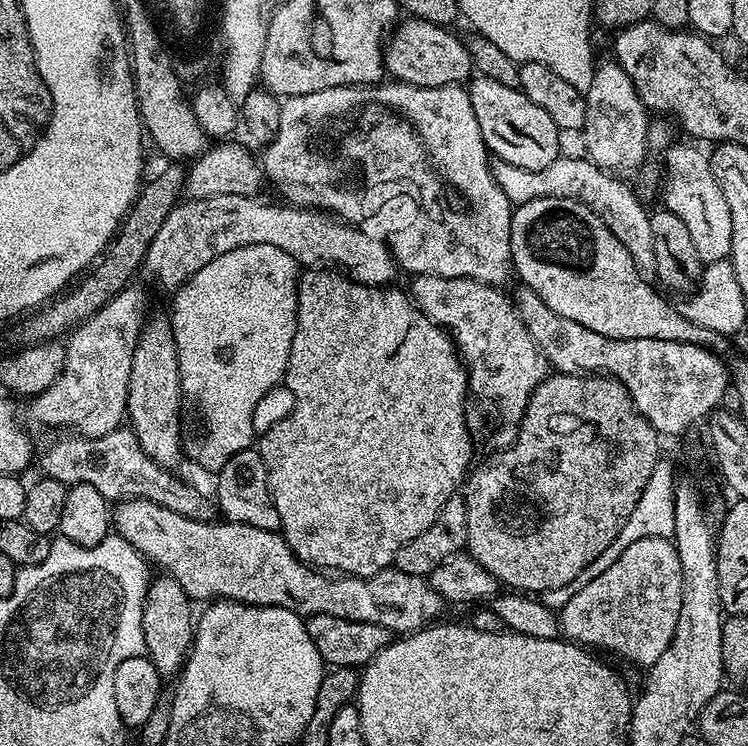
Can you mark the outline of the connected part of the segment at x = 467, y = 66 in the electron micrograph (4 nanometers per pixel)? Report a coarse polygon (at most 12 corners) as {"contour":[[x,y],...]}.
{"contour":[[401,19],[384,46],[393,81],[463,85],[465,41],[447,27]]}

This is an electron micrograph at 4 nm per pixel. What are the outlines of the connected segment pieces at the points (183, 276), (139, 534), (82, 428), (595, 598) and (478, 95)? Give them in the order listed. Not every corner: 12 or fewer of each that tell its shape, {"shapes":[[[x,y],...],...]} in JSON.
{"shapes":[[[256,196],[185,199],[144,259],[179,290],[251,244],[388,286],[383,240],[331,212]],[[152,500],[110,520],[196,602],[419,632],[446,607],[394,566],[329,574],[279,531]],[[129,286],[67,337],[38,423],[91,437],[125,423],[146,319]],[[642,538],[559,609],[561,633],[651,666],[674,638],[675,543]],[[477,75],[467,90],[496,160],[542,170],[562,130],[519,88]]]}

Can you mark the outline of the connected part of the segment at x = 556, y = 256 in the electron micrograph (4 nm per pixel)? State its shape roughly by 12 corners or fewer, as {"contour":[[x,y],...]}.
{"contour":[[582,202],[515,205],[515,275],[606,338],[723,353]]}

